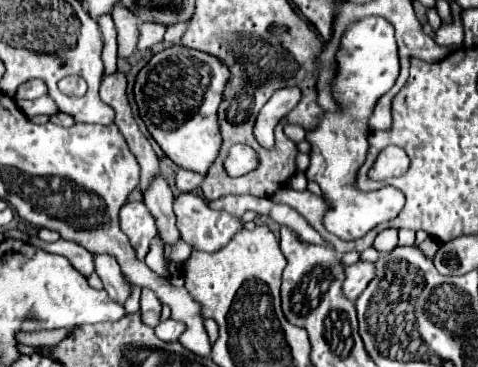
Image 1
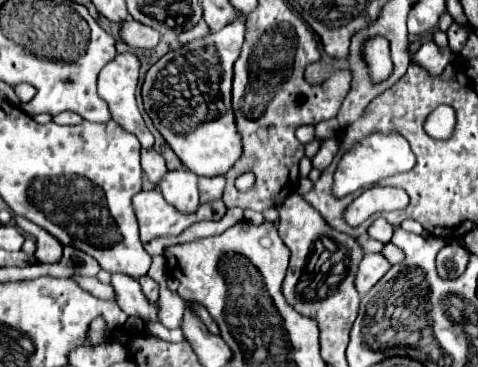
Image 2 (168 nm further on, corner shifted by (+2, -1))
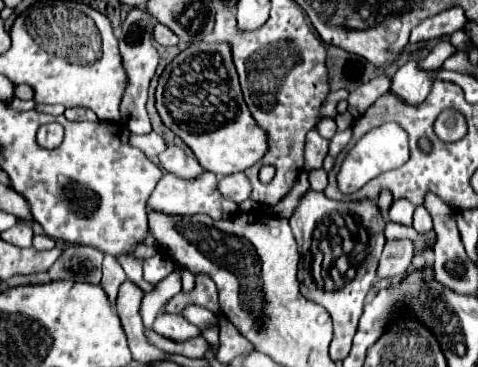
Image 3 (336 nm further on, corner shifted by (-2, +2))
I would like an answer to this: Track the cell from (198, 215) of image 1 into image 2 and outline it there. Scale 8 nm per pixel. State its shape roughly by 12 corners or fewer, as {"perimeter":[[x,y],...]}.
{"perimeter":[[172,170],[162,194],[180,214],[200,206],[196,174]]}

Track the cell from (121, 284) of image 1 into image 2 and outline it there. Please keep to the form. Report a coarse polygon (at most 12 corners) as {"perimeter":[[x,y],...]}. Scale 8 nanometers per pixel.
{"perimeter":[[112,274],[116,304],[130,316],[156,320],[138,280]]}

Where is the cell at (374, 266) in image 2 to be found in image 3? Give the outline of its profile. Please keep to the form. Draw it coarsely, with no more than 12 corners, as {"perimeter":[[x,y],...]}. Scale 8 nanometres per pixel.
{"perimeter":[[410,239],[388,241],[378,277],[410,267],[416,247]]}

